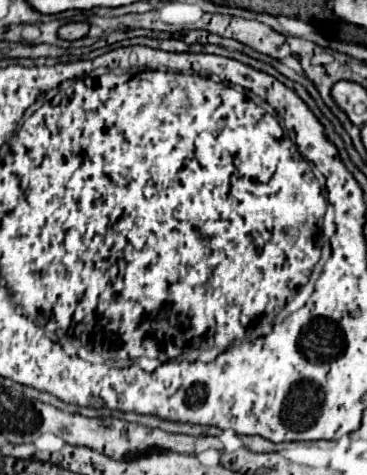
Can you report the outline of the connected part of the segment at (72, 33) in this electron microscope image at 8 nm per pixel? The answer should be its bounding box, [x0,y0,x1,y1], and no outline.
[58,23,90,41]

